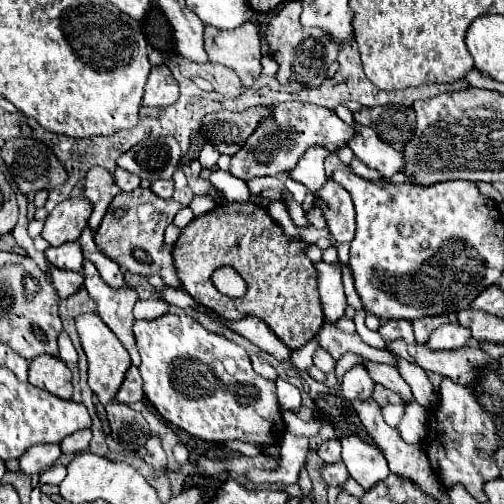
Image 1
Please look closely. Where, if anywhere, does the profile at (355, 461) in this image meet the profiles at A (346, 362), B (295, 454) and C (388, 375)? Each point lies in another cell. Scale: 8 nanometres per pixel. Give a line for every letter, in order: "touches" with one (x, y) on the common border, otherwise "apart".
A: apart
B: apart
C: apart

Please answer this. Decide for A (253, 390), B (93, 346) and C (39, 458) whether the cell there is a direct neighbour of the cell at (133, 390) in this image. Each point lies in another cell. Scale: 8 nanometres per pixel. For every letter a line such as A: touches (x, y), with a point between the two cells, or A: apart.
A: touches (142, 381)
B: touches (121, 383)
C: apart

